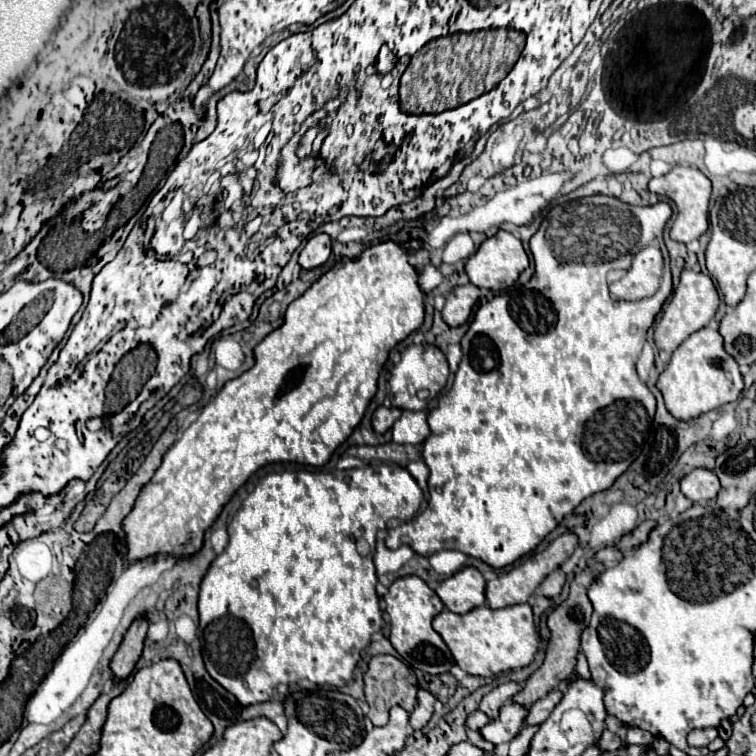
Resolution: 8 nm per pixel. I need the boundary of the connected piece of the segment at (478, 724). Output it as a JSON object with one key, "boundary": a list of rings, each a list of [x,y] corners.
{"boundary":[[[475,711],[475,713],[471,713],[469,719],[467,719],[467,727],[469,727],[469,729],[481,729],[481,727],[487,725],[487,723],[489,723],[489,717],[487,717],[483,711]]]}

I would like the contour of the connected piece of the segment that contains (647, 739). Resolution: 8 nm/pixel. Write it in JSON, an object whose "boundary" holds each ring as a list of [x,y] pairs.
{"boundary":[[[628,727],[626,742],[635,745],[651,745],[654,741],[653,735],[638,727]]]}

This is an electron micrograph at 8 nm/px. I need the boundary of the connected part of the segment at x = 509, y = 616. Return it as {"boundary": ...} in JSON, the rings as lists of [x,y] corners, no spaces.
{"boundary":[[[527,603],[503,609],[489,609],[487,605],[481,605],[465,615],[457,615],[449,609],[443,609],[433,619],[433,629],[443,637],[457,665],[463,671],[479,677],[493,677],[501,671],[527,667],[533,661],[533,655],[539,645],[533,611]]]}

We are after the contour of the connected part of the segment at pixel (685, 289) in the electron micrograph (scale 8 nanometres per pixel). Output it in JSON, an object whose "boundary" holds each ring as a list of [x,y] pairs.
{"boundary":[[[685,269],[681,273],[681,281],[679,287],[673,291],[671,299],[667,301],[667,305],[663,307],[663,315],[661,321],[655,325],[655,341],[685,341],[691,333],[707,327],[709,319],[715,317],[715,311],[719,307],[719,295],[717,289],[711,281],[709,275],[703,273],[695,273],[691,269]]]}

